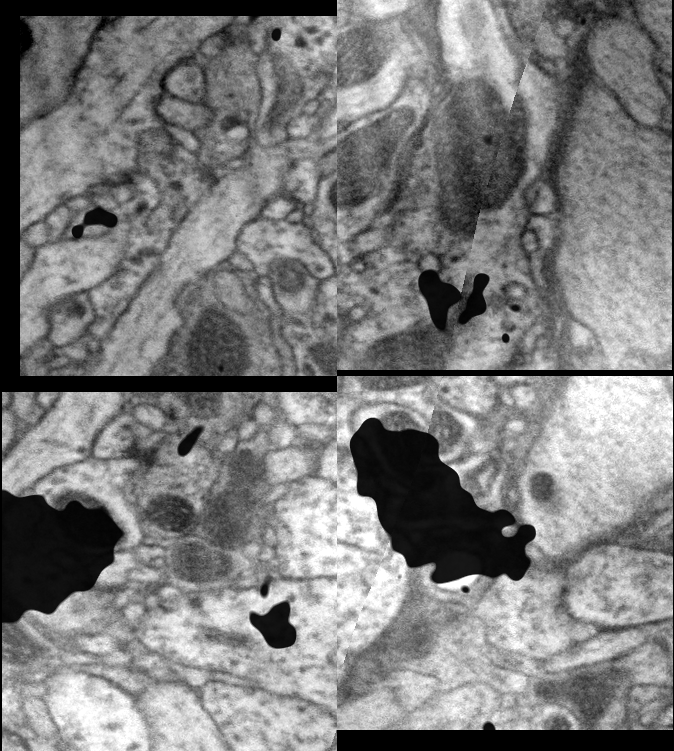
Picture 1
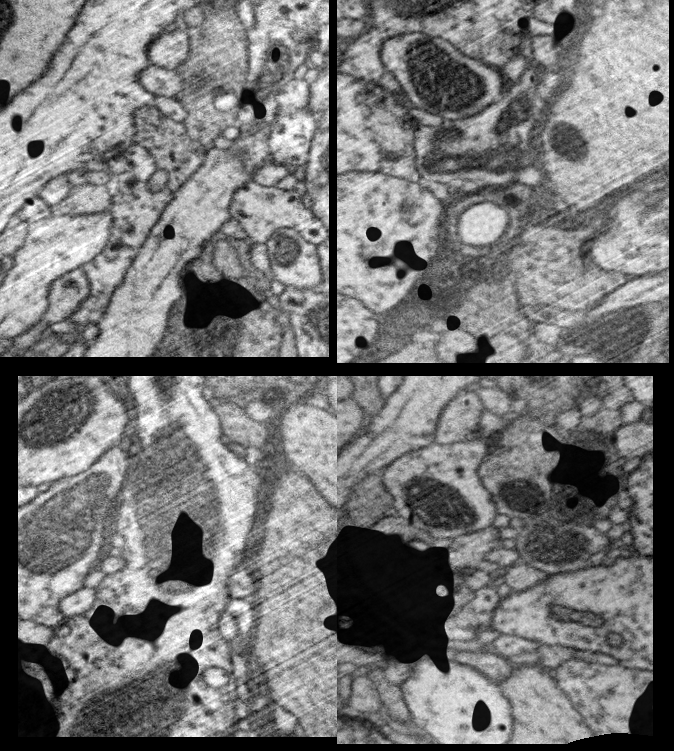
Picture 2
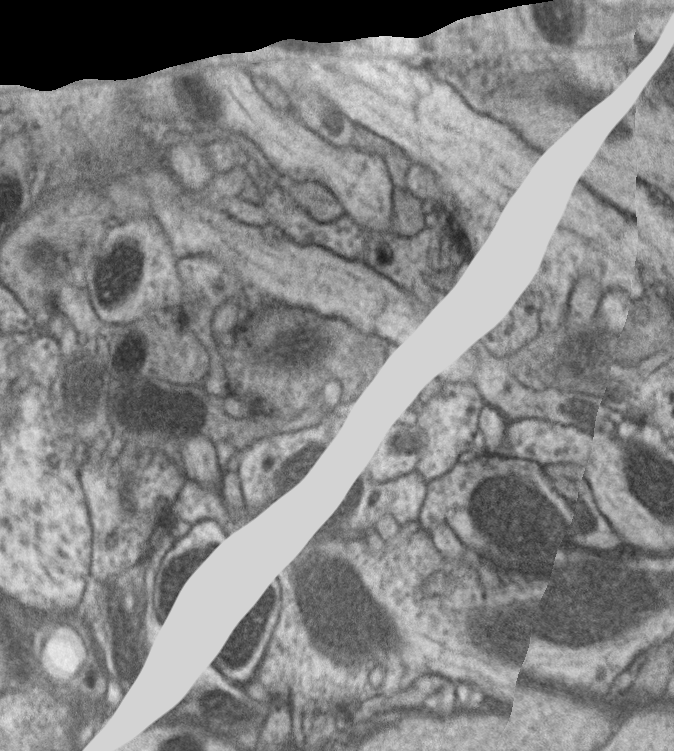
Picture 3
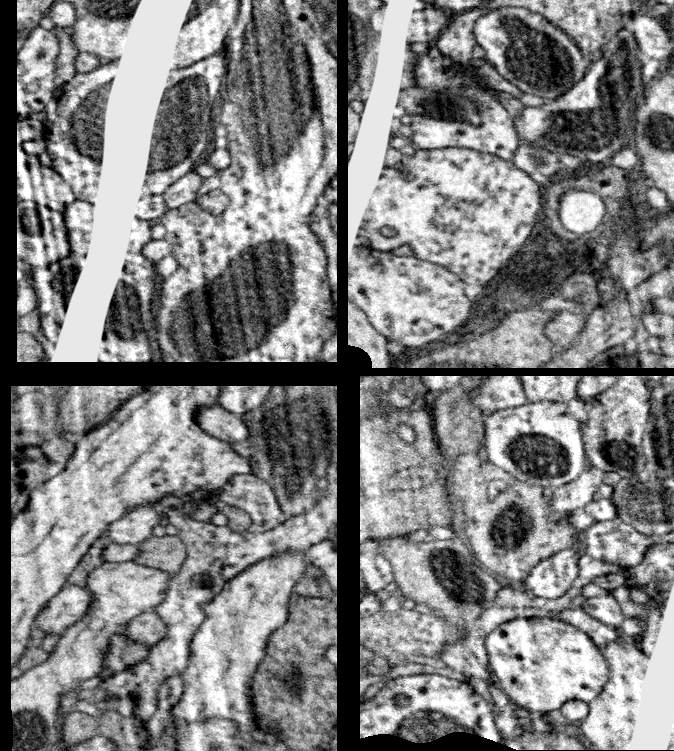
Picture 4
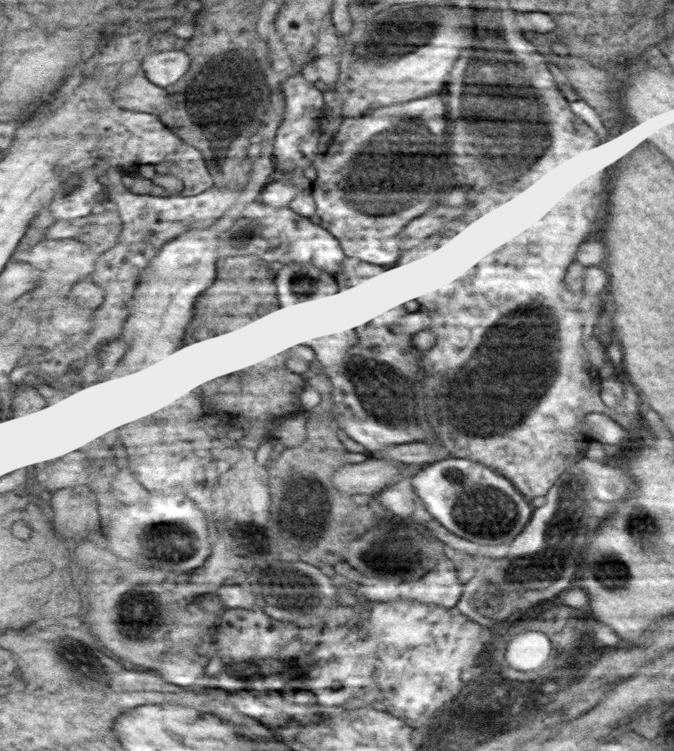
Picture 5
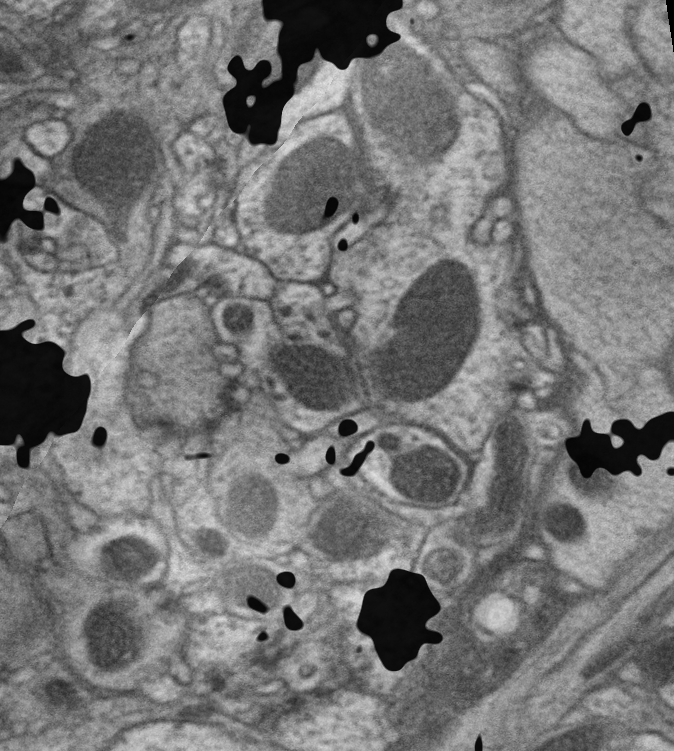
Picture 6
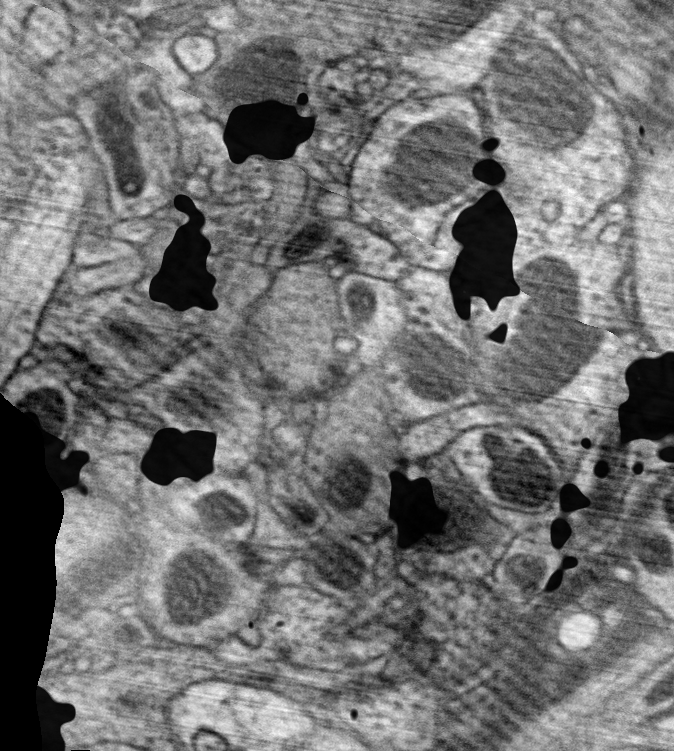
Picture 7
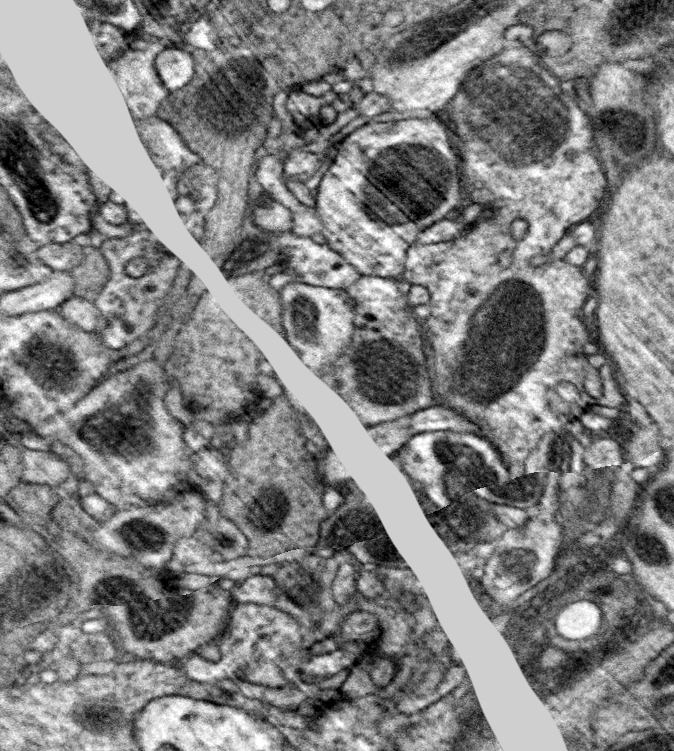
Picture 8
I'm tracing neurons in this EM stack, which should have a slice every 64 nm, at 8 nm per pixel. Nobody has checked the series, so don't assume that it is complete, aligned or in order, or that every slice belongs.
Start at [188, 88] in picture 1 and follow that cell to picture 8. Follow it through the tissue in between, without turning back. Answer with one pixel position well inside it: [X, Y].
[175, 68]

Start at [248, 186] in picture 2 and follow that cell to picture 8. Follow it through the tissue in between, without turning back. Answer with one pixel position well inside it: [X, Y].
[314, 263]

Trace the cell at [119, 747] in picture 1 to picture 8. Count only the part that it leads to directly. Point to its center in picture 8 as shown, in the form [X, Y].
[224, 746]

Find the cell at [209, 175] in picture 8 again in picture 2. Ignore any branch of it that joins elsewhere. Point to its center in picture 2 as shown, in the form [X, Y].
[168, 143]

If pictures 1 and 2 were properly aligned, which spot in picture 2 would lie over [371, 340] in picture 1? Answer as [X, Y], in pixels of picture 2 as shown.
[78, 704]

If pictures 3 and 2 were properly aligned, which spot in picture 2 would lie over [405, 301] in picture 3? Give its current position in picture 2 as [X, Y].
[176, 212]

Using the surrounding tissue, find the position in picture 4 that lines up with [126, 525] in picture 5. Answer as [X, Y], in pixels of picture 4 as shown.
[508, 434]

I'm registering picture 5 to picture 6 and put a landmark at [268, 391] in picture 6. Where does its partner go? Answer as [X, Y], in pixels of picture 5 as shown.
[340, 400]

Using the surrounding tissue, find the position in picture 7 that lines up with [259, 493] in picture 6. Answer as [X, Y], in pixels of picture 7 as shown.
[355, 471]

